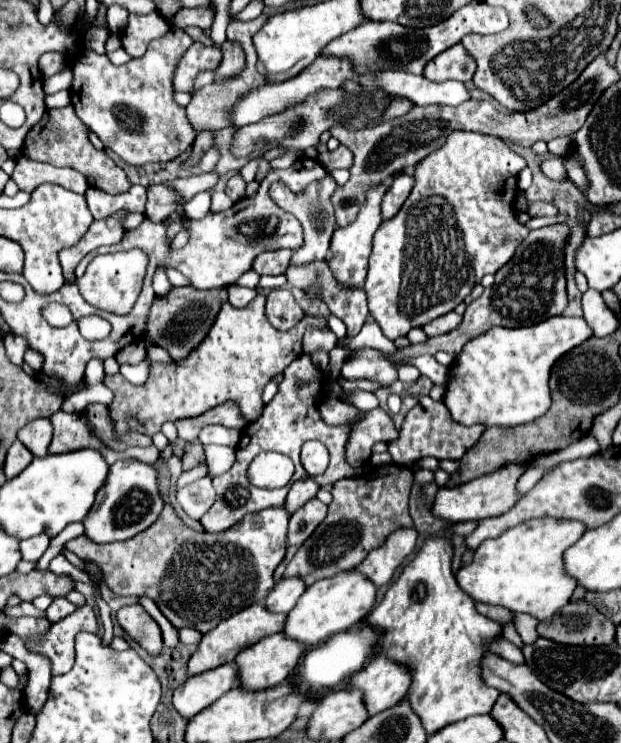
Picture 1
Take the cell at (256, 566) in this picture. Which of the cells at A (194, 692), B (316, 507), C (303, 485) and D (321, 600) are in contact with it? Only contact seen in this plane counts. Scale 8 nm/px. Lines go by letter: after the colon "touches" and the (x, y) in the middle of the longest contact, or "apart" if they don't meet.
A: apart
B: touches (287, 531)
C: touches (286, 510)
D: apart

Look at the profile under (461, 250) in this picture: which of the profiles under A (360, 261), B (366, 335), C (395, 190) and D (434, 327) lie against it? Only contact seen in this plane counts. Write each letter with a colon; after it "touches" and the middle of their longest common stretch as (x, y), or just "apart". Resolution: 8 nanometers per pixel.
A: touches (370, 254)
B: touches (381, 331)
C: touches (403, 201)
D: touches (437, 317)

